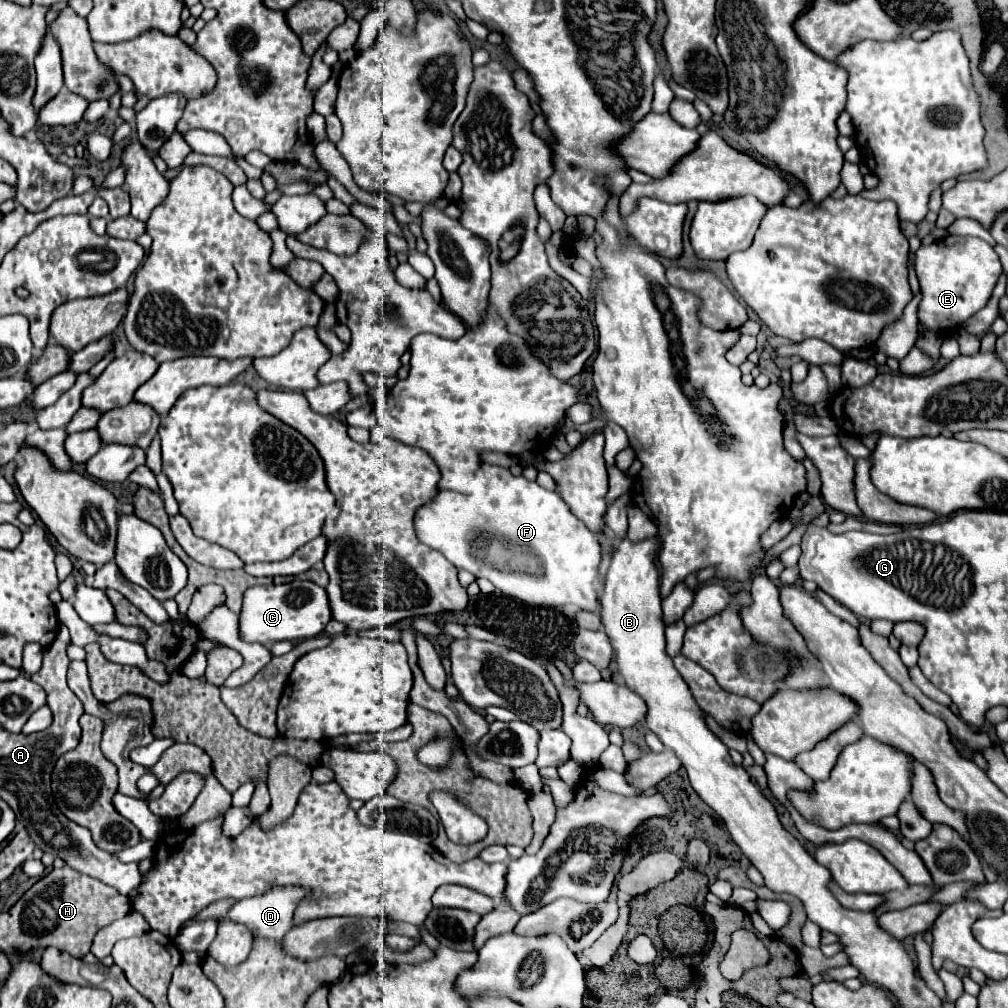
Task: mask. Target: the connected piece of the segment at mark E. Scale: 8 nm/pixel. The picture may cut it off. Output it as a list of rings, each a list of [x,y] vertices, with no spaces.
[[[947,235],[947,239],[937,239],[937,243],[921,245],[917,249],[915,271],[921,283],[921,303],[917,311],[919,323],[949,337],[963,321],[987,305],[1001,273],[1001,263],[993,247],[985,241],[977,237]]]

